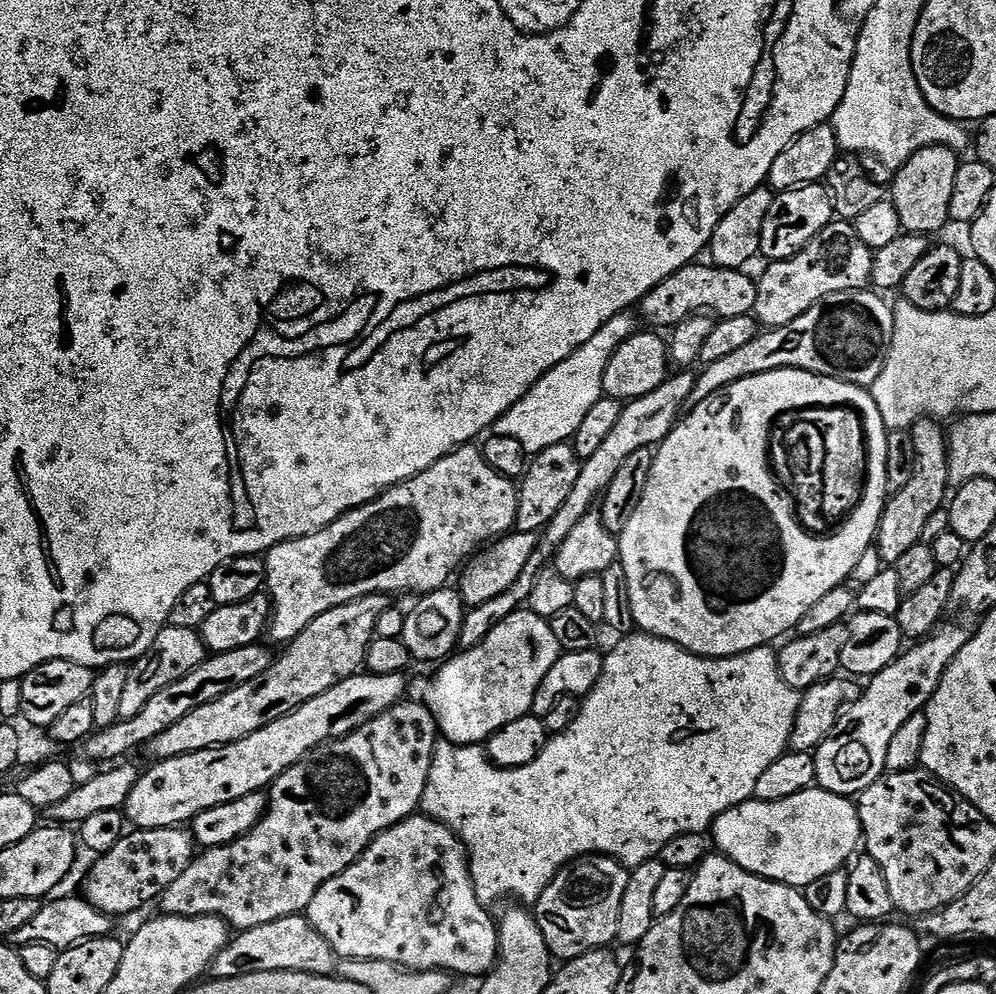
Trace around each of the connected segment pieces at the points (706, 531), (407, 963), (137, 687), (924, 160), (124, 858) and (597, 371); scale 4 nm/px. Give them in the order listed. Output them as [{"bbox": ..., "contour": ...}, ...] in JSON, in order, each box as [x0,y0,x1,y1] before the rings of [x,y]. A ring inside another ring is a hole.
[{"bbox":[618,368,890,658],"contour":[[[797,368],[770,370],[766,374],[754,374],[754,378],[742,378],[742,382],[734,382],[718,390],[718,394],[695,405],[655,449],[654,470],[650,470],[650,482],[646,482],[646,494],[642,494],[642,502],[638,502],[634,518],[630,518],[626,530],[618,537],[620,545],[618,563],[626,570],[626,582],[630,582],[630,602],[636,619],[635,627],[649,636],[674,642],[695,656],[713,658],[737,656],[755,648],[771,645],[773,643],[771,640],[776,640],[779,636],[787,637],[800,623],[801,618],[808,613],[810,606],[814,606],[814,602],[819,602],[825,594],[830,594],[830,590],[841,587],[851,577],[854,566],[858,566],[858,558],[862,558],[862,554],[866,554],[866,550],[873,547],[876,531],[890,495],[886,482],[886,446],[889,431],[882,422],[882,414],[867,387]],[[796,404],[857,404],[860,408],[864,408],[864,416],[868,416],[868,432],[872,436],[872,481],[865,483],[868,487],[868,496],[864,496],[860,512],[851,512],[837,527],[836,540],[822,542],[808,540],[808,536],[804,536],[804,532],[800,532],[800,528],[792,524],[792,519],[798,515],[797,509],[792,508],[793,497],[785,492],[784,488],[776,488],[776,484],[772,484],[772,476],[768,476],[768,471],[764,468],[764,432],[767,432],[768,420],[772,420],[772,416],[776,416],[776,412],[782,411],[783,408],[796,408]]]},{"bbox":[306,814,500,978],"contour":[[[413,814],[407,820],[403,820],[401,824],[396,824],[393,828],[387,828],[386,831],[381,832],[352,865],[346,870],[342,870],[342,874],[330,878],[330,882],[322,885],[318,894],[314,894],[306,915],[314,926],[314,930],[318,930],[318,934],[322,934],[322,938],[326,938],[326,942],[330,942],[330,946],[340,960],[381,960],[387,964],[394,964],[398,968],[414,972],[439,970],[449,974],[457,972],[460,976],[483,978],[495,968],[500,954],[498,924],[494,916],[492,920],[492,916],[488,912],[491,911],[478,898],[478,894],[474,890],[472,871],[468,865],[468,849],[464,847],[463,842],[446,825],[439,824],[437,820],[431,820],[423,814]]]},{"bbox":[120,626,205,719],"contour":[[[165,626],[158,634],[158,638],[154,638],[150,650],[139,656],[128,669],[126,690],[122,694],[120,719],[134,718],[134,714],[138,714],[142,706],[146,706],[146,702],[150,702],[150,698],[154,698],[154,694],[162,690],[162,686],[170,686],[170,682],[186,678],[186,674],[190,674],[190,670],[194,670],[205,659],[204,639],[197,629]]]},{"bbox":[890,144,962,236],"contour":[[[941,144],[918,150],[901,167],[895,169],[890,185],[890,199],[898,210],[901,229],[905,233],[928,236],[950,224],[950,198],[954,195],[954,178],[958,178],[962,160],[957,149]]]},{"bbox":[83,826,194,918],"contour":[[[177,826],[175,828],[142,828],[129,831],[111,850],[99,853],[96,865],[88,872],[84,880],[83,899],[89,900],[98,910],[102,910],[107,916],[119,918],[144,908],[148,903],[159,901],[176,879],[186,874],[186,866],[194,858],[194,837],[187,827]]]},{"bbox":[493,311,638,455],"contour":[[[631,311],[618,314],[584,343],[554,370],[548,371],[509,411],[493,424],[493,435],[518,439],[529,455],[552,445],[567,443],[577,432],[579,423],[586,418],[587,411],[604,396],[604,375],[610,358],[638,330]]]}]

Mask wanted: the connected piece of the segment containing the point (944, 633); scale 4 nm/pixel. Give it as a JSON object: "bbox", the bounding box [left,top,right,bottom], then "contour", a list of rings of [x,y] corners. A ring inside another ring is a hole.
{"bbox":[815,624,970,797],"contour":[[[948,624],[901,651],[896,661],[867,681],[860,697],[849,704],[834,730],[815,750],[816,784],[830,794],[859,797],[886,772],[886,750],[895,732],[916,712],[925,711],[930,698],[942,682],[942,674],[954,662],[958,650],[966,646],[970,628],[964,624]]]}

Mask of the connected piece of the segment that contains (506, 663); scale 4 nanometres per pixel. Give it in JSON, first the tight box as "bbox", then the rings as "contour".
{"bbox":[426,610,560,745],"contour":[[[527,610],[510,614],[495,624],[478,646],[457,651],[439,665],[440,673],[433,678],[432,689],[426,697],[439,735],[449,744],[483,745],[495,732],[502,730],[502,726],[510,726],[510,722],[518,722],[518,718],[529,715],[534,694],[538,694],[538,686],[542,686],[542,678],[550,674],[550,666],[558,662],[560,655],[558,638],[554,638],[554,630],[545,617]]]}

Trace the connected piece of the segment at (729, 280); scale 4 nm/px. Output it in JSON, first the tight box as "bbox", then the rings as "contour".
{"bbox":[638,262,758,330],"contour":[[[708,262],[700,263],[686,265],[644,296],[638,308],[639,311],[644,311],[645,318],[652,323],[649,325],[660,330],[671,330],[683,320],[700,313],[711,314],[720,320],[742,318],[755,313],[758,283],[753,277],[751,280],[747,276],[747,271],[738,268],[717,268]]]}

